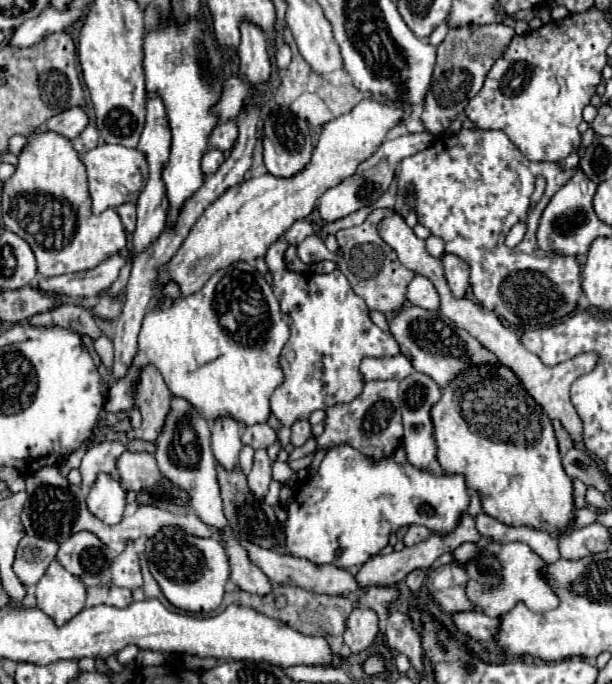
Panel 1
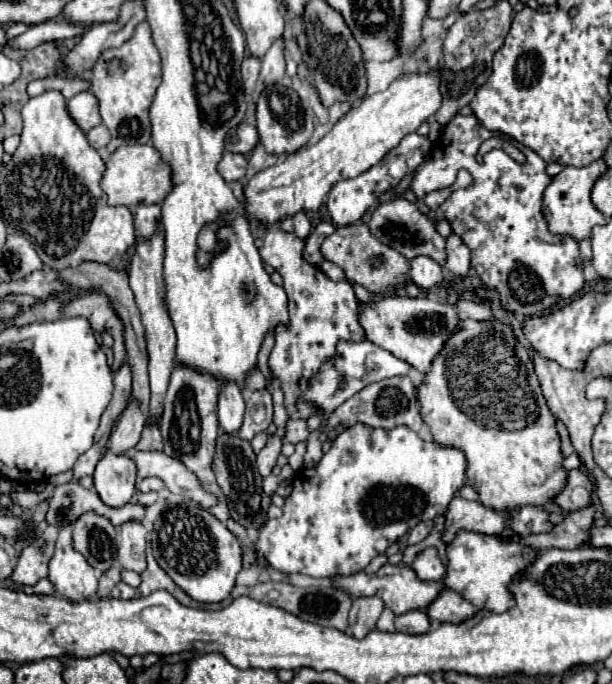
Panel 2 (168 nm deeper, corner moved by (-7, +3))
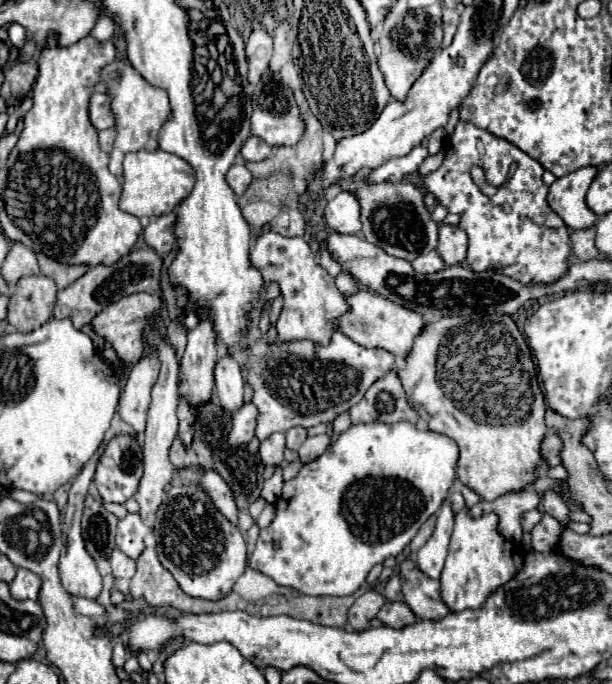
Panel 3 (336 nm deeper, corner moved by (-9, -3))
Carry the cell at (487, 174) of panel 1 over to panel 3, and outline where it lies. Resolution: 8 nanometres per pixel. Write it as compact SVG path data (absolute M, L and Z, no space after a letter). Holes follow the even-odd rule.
M463 120L449 138L449 146L451 150L445 150L445 160L439 170L423 178L423 188L449 212L461 216L459 228L469 236L467 264L475 272L503 272L511 268L511 272L503 274L527 286L553 284L563 278L571 258L569 230L545 200L549 188L541 178L543 166L515 144ZM475 164L485 170L485 182L495 188L493 196L485 196L473 182L469 170ZM549 232L553 238L547 238Z

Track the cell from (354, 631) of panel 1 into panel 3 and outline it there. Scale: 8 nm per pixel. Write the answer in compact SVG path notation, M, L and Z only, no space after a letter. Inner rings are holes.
M369 590L363 596L359 596L355 604L349 608L349 624L353 626L353 630L363 632L365 628L369 628L369 622L379 614L383 604L385 604L383 594L375 590Z

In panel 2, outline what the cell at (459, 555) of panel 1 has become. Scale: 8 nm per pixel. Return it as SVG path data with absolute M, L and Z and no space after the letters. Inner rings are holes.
M459 530L457 536L449 544L445 544L445 548L447 548L445 586L461 594L475 608L491 612L505 612L509 606L513 606L513 598L507 586L517 572L525 570L525 566L529 566L537 558L537 552L525 544L469 530Z

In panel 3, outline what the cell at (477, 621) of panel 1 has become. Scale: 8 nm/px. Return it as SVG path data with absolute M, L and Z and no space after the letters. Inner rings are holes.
M405 560L401 564L399 576L403 580L405 602L415 612L417 618L441 620L449 614L449 608L441 598L439 580L431 580L427 576L423 576L423 572L419 572L411 560Z

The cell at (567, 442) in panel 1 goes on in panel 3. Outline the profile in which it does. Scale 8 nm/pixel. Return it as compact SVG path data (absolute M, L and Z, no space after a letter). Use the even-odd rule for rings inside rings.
M549 432L543 440L543 446L541 446L541 454L543 454L543 458L547 460L549 466L561 464L561 450L563 450L561 438L555 432Z

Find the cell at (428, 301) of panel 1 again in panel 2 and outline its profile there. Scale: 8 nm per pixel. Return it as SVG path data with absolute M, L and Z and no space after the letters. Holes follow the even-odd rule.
M417 256L411 260L411 280L421 286L421 288L433 288L437 284L441 284L443 276L443 266L439 262L433 262L433 258L429 256Z

